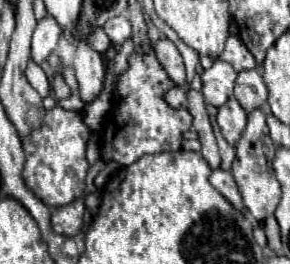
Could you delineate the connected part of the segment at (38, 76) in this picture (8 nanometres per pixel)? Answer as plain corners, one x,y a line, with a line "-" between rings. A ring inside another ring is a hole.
28,63
28,67
26,67
26,77
28,77
28,81
30,81
30,85
42,95
42,97
48,97
50,95
50,83
48,83
48,79
46,79
46,75
44,75
44,71
42,71
42,67
38,65
38,63

